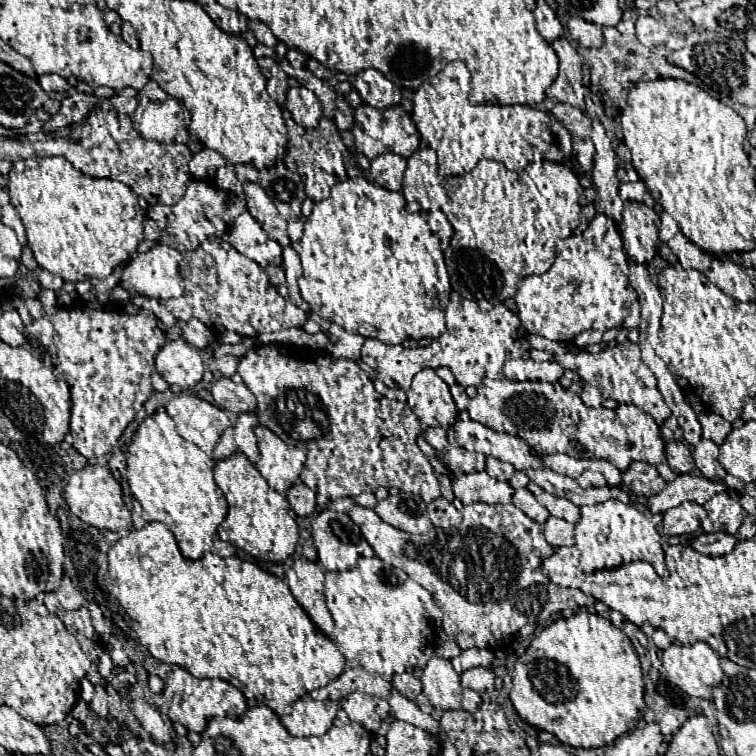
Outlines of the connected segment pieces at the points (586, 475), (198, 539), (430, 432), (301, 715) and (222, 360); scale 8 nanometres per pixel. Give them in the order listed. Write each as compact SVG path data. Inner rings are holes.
M590 470L582 472L576 480L578 480L578 484L580 484L582 488L590 488L590 486L606 486L604 478L602 478L598 472L590 472Z
M158 408L150 416L146 416L138 424L132 440L128 442L128 458L126 458L124 480L128 482L130 494L142 506L142 518L146 522L162 522L162 524L166 524L168 530L174 534L182 556L188 558L188 560L198 560L198 558L202 558L208 552L213 551L217 528L220 526L220 522L224 520L224 516L226 516L226 500L222 498L222 492L214 484L212 468L214 468L214 460L208 458L192 442L182 440L178 436L176 428L174 428L174 420L162 408Z
M428 428L428 430L424 432L424 436L426 436L426 442L428 442L432 448L436 448L438 452L444 452L444 450L446 450L448 440L446 440L446 430L444 430L444 428Z
M310 696L296 700L292 712L280 722L292 736L324 736L336 720L338 706L332 700L320 702Z
M220 356L220 358L216 358L216 368L222 376L230 378L236 374L236 358L234 356Z

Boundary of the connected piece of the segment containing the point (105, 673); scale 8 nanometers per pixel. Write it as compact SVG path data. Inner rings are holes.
M104 654L104 656L100 658L98 672L100 672L100 676L104 678L104 682L108 682L108 680L110 680L110 676L114 674L114 664L112 664L112 660L110 660L110 656L108 656L108 654Z

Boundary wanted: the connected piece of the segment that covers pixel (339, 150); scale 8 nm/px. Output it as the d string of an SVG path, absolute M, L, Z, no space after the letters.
M288 114L284 116L284 122L286 122L286 128L288 128L288 136L290 136L290 144L288 144L290 158L286 156L284 164L290 166L292 172L300 174L300 178L306 184L306 196L312 202L326 198L330 186L334 186L338 180L342 180L346 176L344 174L344 164L342 164L346 146L340 138L340 132L338 132L336 124L330 118L322 118L316 128L308 130L308 128L302 128L300 124L296 124Z

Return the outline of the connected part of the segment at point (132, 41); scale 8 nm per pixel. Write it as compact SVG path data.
M122 22L122 32L120 32L120 38L122 38L128 46L132 46L132 48L136 48L136 46L138 46L136 32L134 32L134 28L132 28L128 22Z

